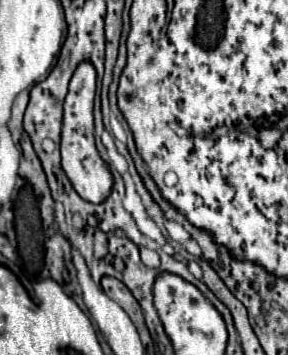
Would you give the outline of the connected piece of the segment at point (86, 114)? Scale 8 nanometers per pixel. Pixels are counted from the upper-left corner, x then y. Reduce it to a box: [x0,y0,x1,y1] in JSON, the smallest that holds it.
[61,63,113,203]

